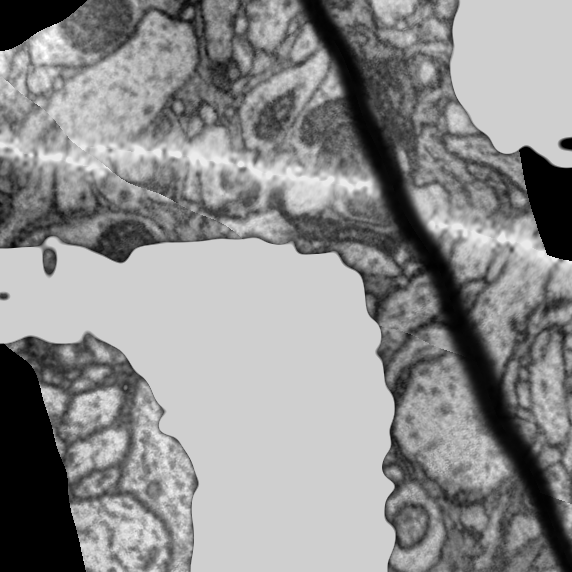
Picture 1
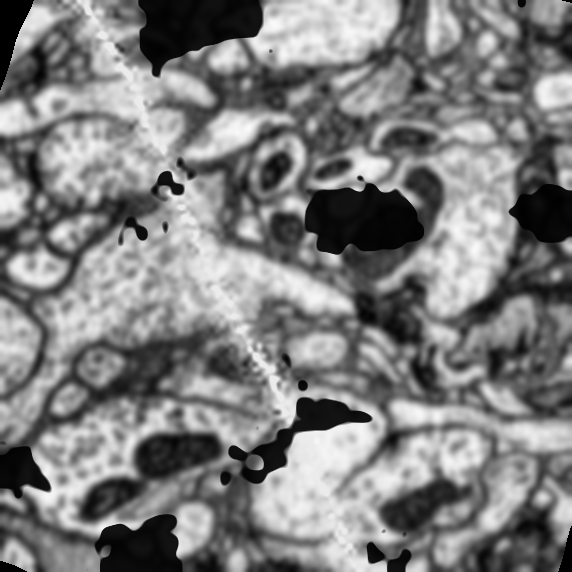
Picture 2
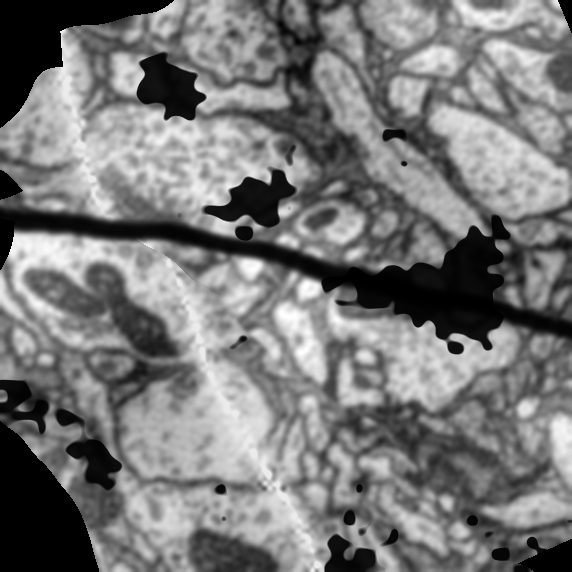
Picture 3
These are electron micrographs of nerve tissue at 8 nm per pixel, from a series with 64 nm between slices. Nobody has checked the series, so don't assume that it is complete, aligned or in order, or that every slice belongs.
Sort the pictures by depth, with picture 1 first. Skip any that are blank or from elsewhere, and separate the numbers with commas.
1, 2, 3

